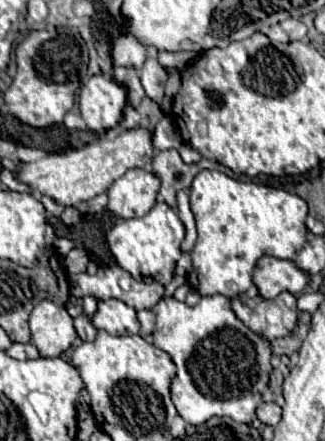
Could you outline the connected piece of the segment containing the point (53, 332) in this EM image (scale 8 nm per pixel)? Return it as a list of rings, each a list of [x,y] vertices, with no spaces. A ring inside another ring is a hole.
[[[47,299],[33,307],[29,315],[29,327],[31,341],[41,357],[59,357],[77,341],[73,317],[65,307]]]

